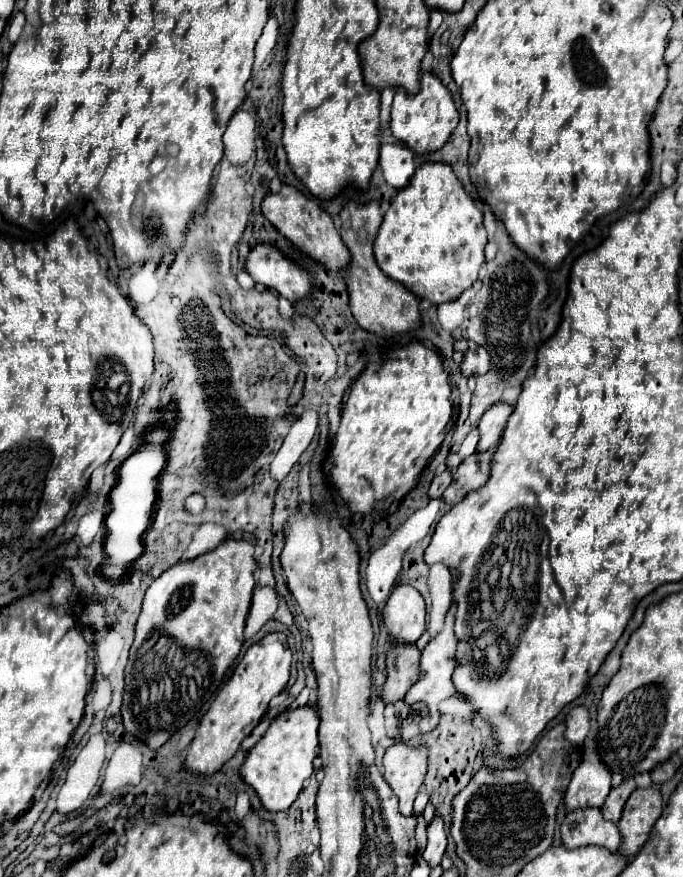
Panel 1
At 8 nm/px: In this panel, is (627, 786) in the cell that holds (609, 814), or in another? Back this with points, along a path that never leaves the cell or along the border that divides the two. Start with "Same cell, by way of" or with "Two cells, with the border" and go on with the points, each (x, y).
Same cell, by way of (615, 795)

